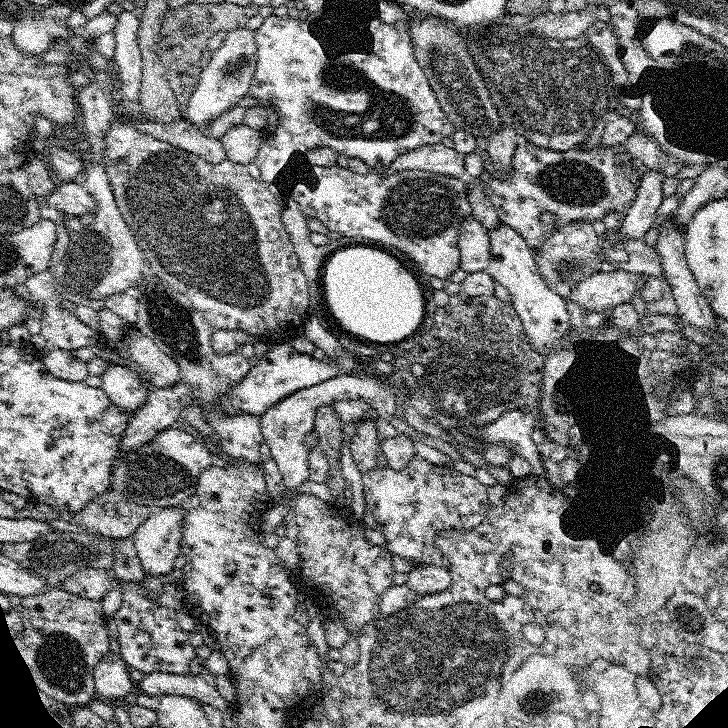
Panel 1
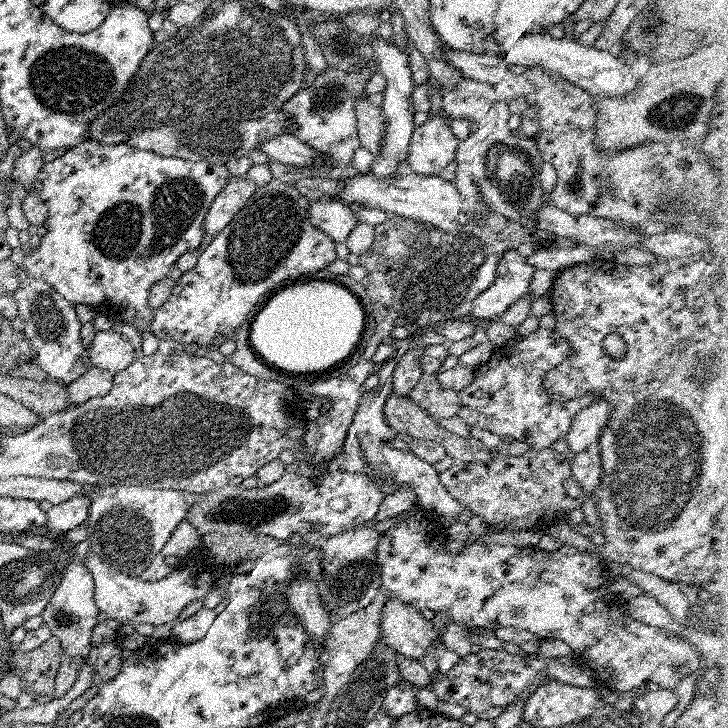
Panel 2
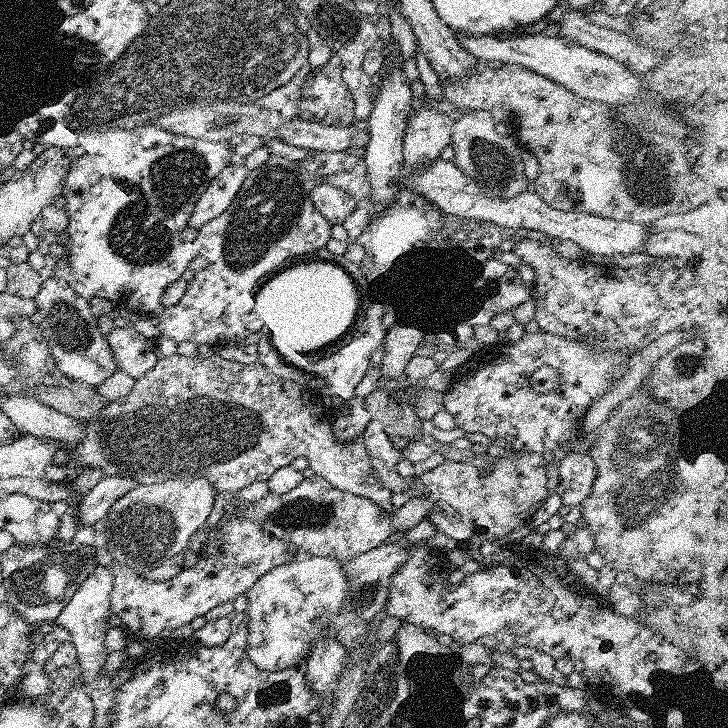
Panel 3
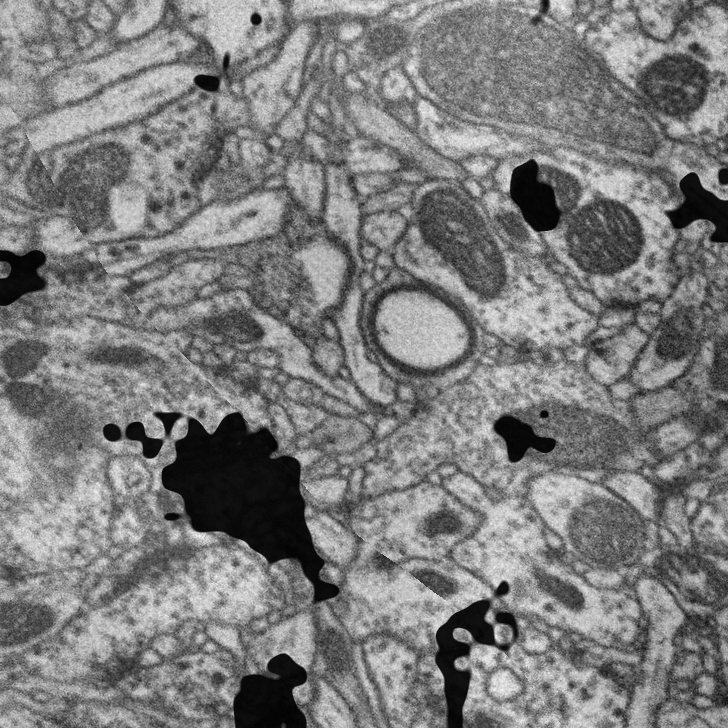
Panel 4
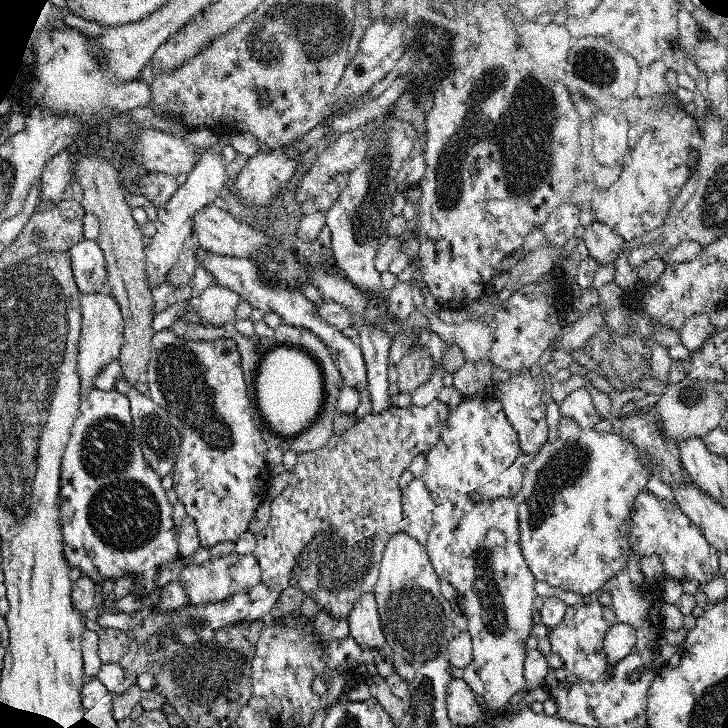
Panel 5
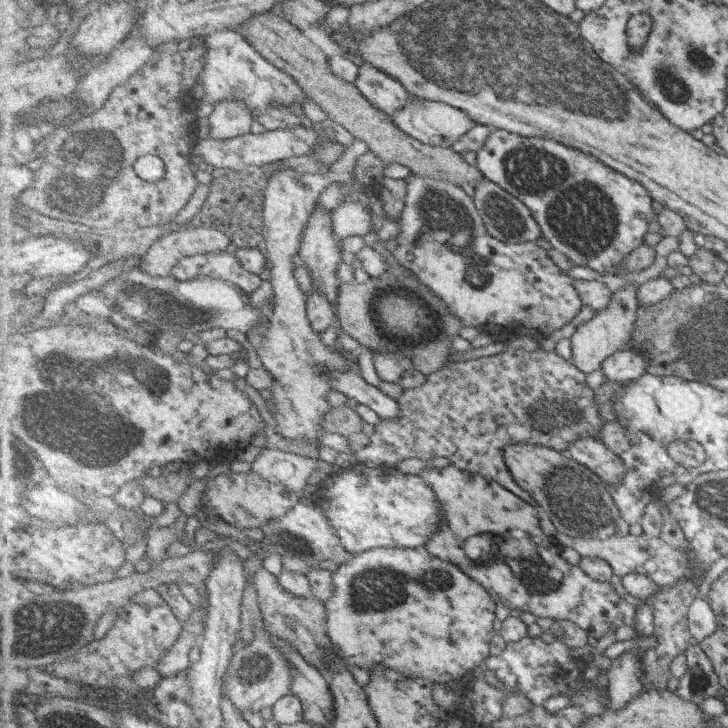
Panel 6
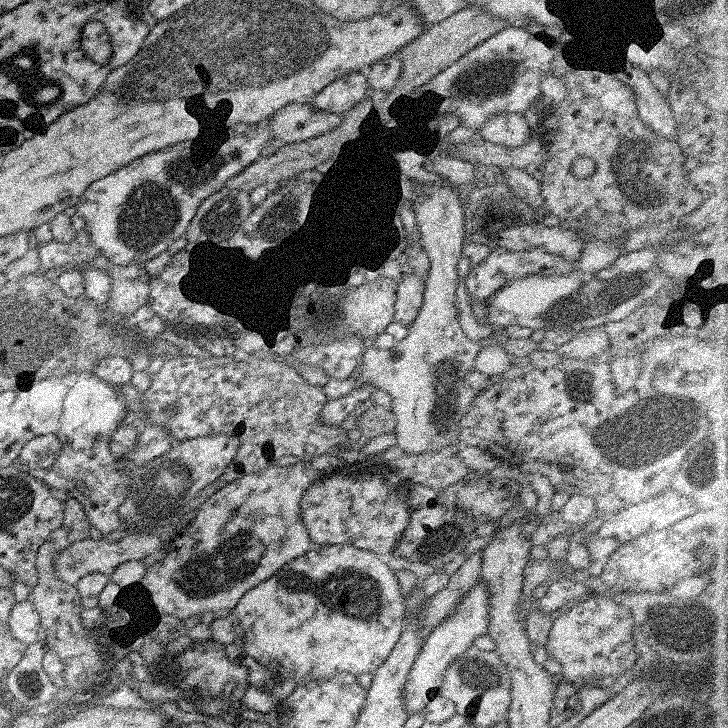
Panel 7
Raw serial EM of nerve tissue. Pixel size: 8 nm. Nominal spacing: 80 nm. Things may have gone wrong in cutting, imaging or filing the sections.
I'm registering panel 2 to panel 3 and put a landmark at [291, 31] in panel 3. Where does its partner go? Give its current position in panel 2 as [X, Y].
[297, 51]

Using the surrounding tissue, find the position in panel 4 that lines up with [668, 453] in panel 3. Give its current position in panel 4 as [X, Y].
[36, 450]

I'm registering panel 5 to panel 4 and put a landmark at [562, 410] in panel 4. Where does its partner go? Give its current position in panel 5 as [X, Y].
[300, 555]

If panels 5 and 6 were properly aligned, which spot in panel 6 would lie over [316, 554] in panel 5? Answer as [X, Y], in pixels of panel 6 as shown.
[542, 411]

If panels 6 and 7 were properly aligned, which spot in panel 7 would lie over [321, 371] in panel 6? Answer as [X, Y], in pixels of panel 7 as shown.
[406, 371]

